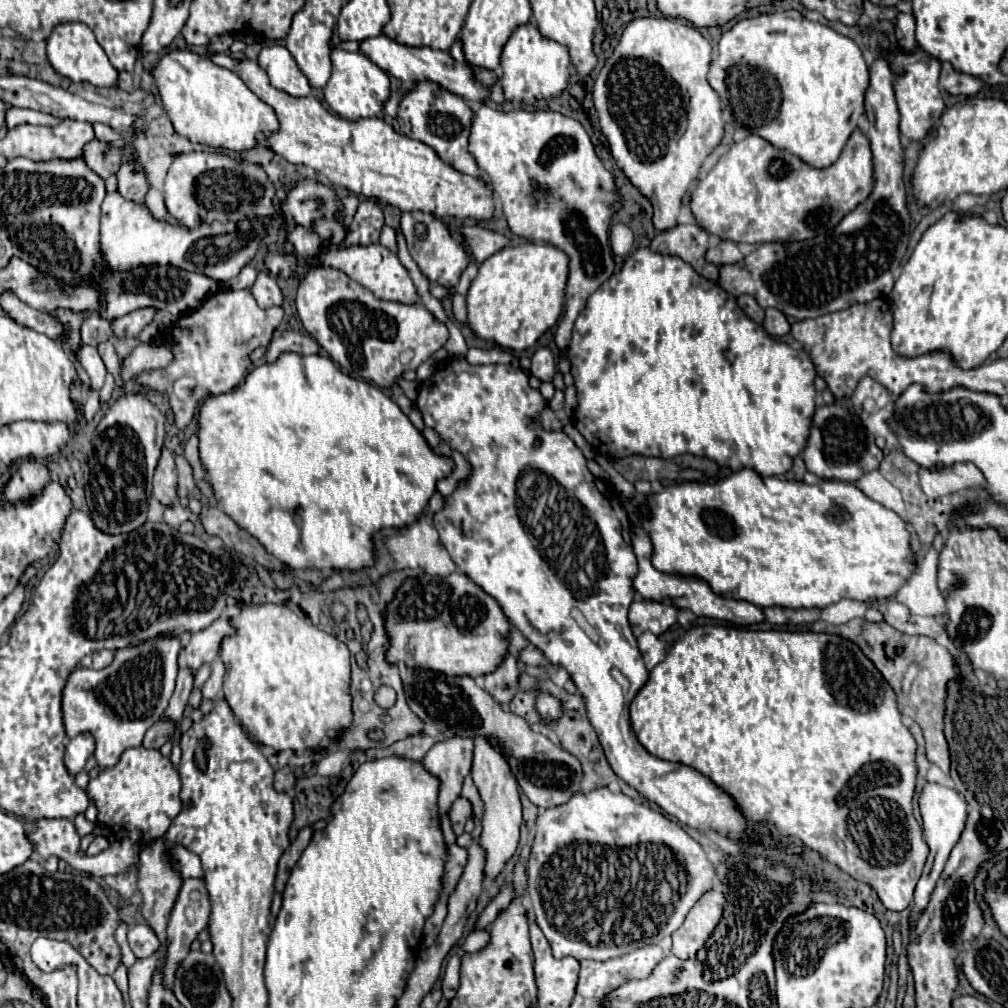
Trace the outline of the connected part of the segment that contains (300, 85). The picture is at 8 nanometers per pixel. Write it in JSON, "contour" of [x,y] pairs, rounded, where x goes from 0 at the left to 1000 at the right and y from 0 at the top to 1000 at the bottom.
{"contour":[[[279,43],[261,45],[257,53],[257,64],[267,74],[267,82],[273,88],[279,88],[291,96],[307,96],[309,84],[307,78],[301,74],[301,70],[295,66],[293,59]]]}

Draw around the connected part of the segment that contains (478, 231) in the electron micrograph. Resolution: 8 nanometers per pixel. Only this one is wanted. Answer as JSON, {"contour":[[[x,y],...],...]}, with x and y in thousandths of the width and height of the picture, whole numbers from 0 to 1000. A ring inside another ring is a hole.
{"contour":[[[457,223],[457,225],[453,225],[453,231],[461,235],[473,261],[479,261],[479,257],[483,257],[491,249],[499,247],[501,243],[505,243],[505,237],[501,233],[485,229],[475,223]]]}

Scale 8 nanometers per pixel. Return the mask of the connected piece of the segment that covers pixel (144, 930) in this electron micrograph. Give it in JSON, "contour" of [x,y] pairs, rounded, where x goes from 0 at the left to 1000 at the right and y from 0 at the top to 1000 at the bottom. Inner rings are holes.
{"contour":[[[136,916],[136,918],[128,920],[126,934],[128,934],[134,949],[150,947],[150,943],[154,943],[154,939],[158,939],[158,932],[154,932],[154,926],[144,916]]]}

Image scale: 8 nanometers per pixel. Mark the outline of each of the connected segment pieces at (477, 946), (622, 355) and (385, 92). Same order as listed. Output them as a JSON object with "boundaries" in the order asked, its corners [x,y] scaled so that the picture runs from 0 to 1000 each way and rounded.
{"boundaries":[[[[469,924],[459,936],[459,943],[471,945],[471,943],[477,943],[483,936],[485,936],[485,924]]],[[[632,247],[628,253],[624,253],[616,265],[614,271],[606,273],[582,299],[582,305],[576,309],[576,313],[570,318],[568,324],[568,336],[564,340],[564,358],[566,358],[566,372],[570,376],[572,386],[572,412],[570,412],[570,424],[572,428],[582,436],[582,439],[604,453],[622,453],[622,451],[642,451],[642,453],[670,453],[684,449],[693,453],[703,453],[713,459],[713,463],[721,463],[725,467],[731,467],[735,463],[743,463],[751,467],[755,473],[769,473],[779,471],[787,455],[799,445],[803,426],[805,426],[805,414],[809,410],[809,362],[801,348],[787,346],[781,340],[765,336],[757,326],[753,326],[753,320],[745,318],[731,303],[729,295],[711,285],[707,279],[697,277],[684,261],[680,261],[674,255],[666,253],[654,253],[646,247]]],[[[330,49],[328,61],[330,61],[330,72],[322,84],[322,100],[326,102],[326,106],[344,120],[378,114],[380,104],[388,92],[386,74],[380,68],[376,68],[368,59],[364,59],[364,55],[360,53]]]]}

